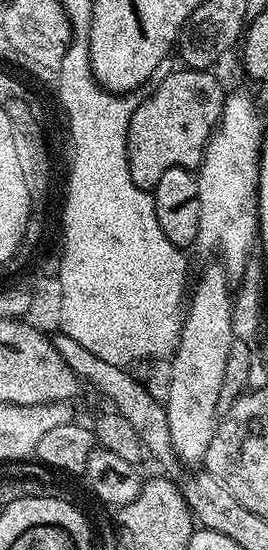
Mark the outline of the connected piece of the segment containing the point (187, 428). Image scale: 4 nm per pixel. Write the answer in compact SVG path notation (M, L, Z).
M214 264L209 266L201 275L197 278L197 287L192 287L191 290L191 301L188 303L187 309L183 314L183 321L181 324L181 339L179 340L179 348L172 351L171 358L173 358L173 367L169 370L169 391L163 394L163 405L167 412L167 425L171 428L171 444L175 448L178 458L181 459L182 463L189 464L189 462L197 462L193 464L201 464L205 461L205 453L207 452L207 444L211 444L213 439L213 433L217 430L217 424L219 421L219 415L215 408L215 400L219 400L219 388L223 388L223 372L227 368L227 352L231 352L231 344L234 342L232 332L232 310L234 302L234 291L230 288L231 279L225 272L225 267L220 264Z

